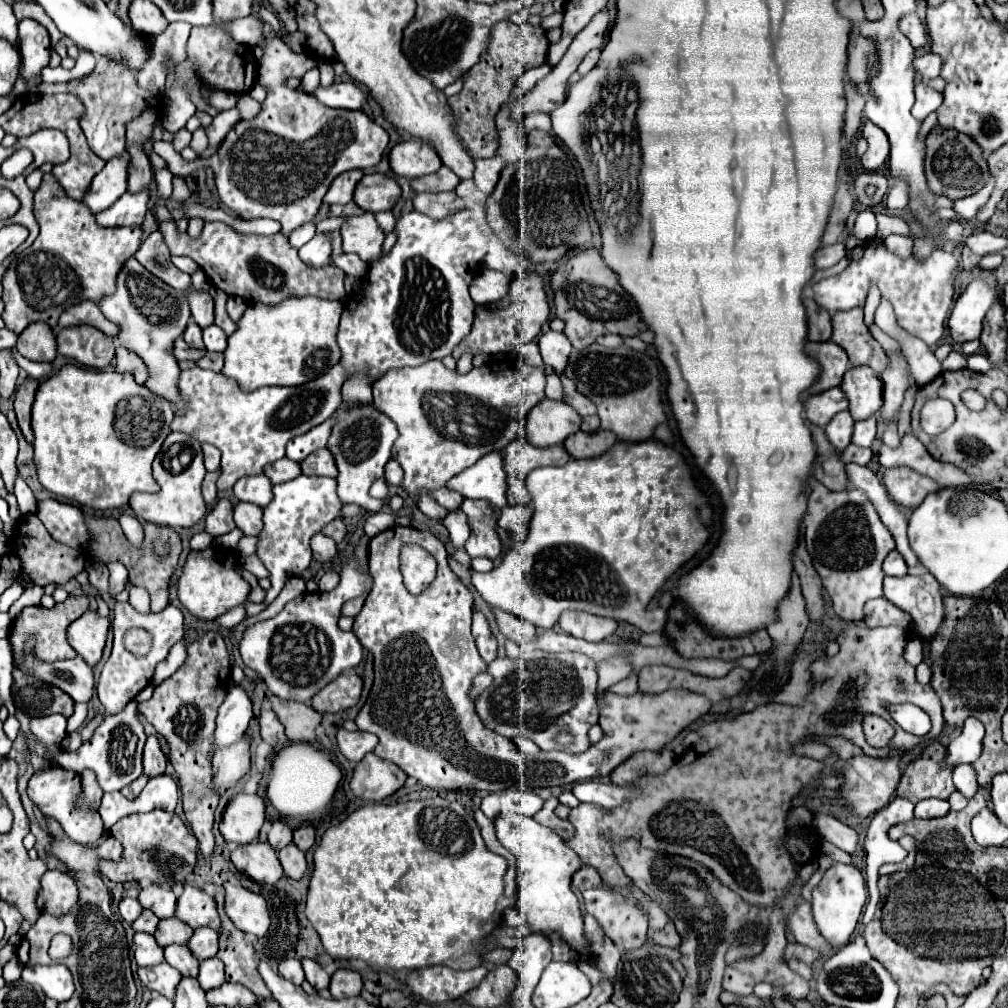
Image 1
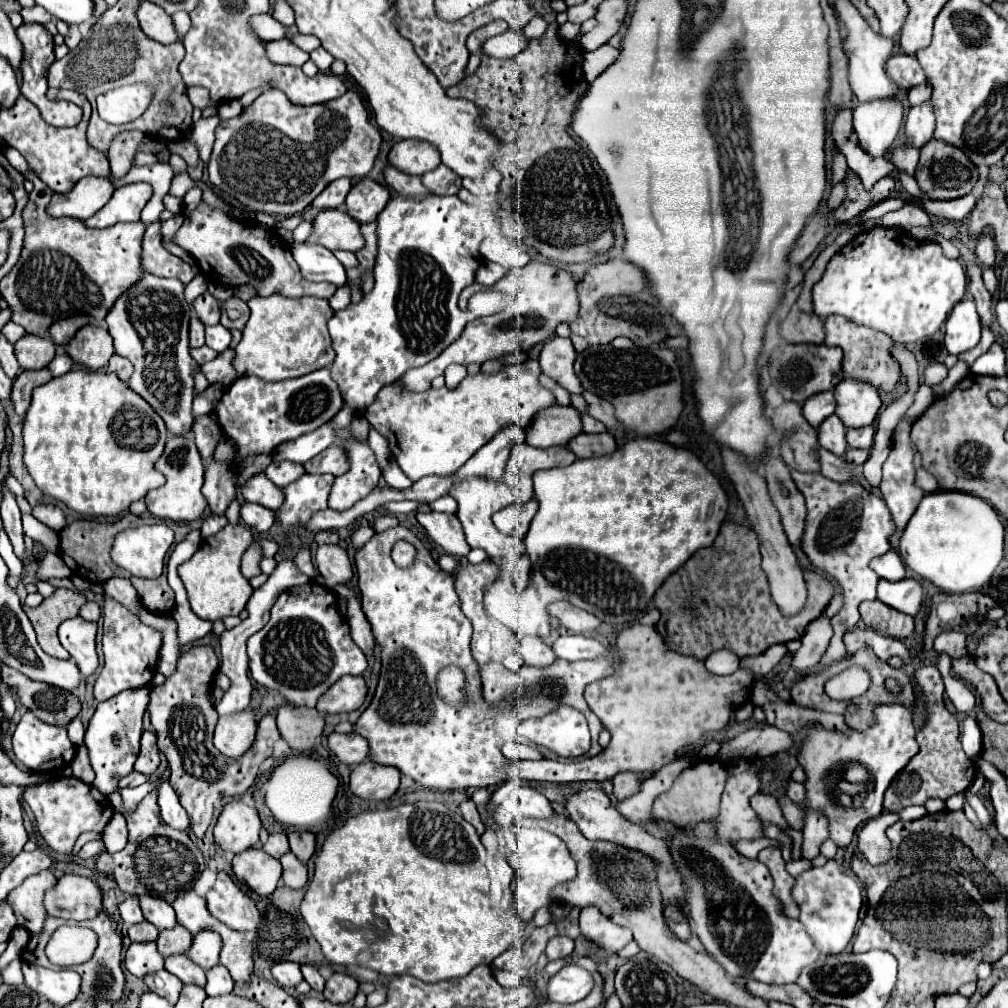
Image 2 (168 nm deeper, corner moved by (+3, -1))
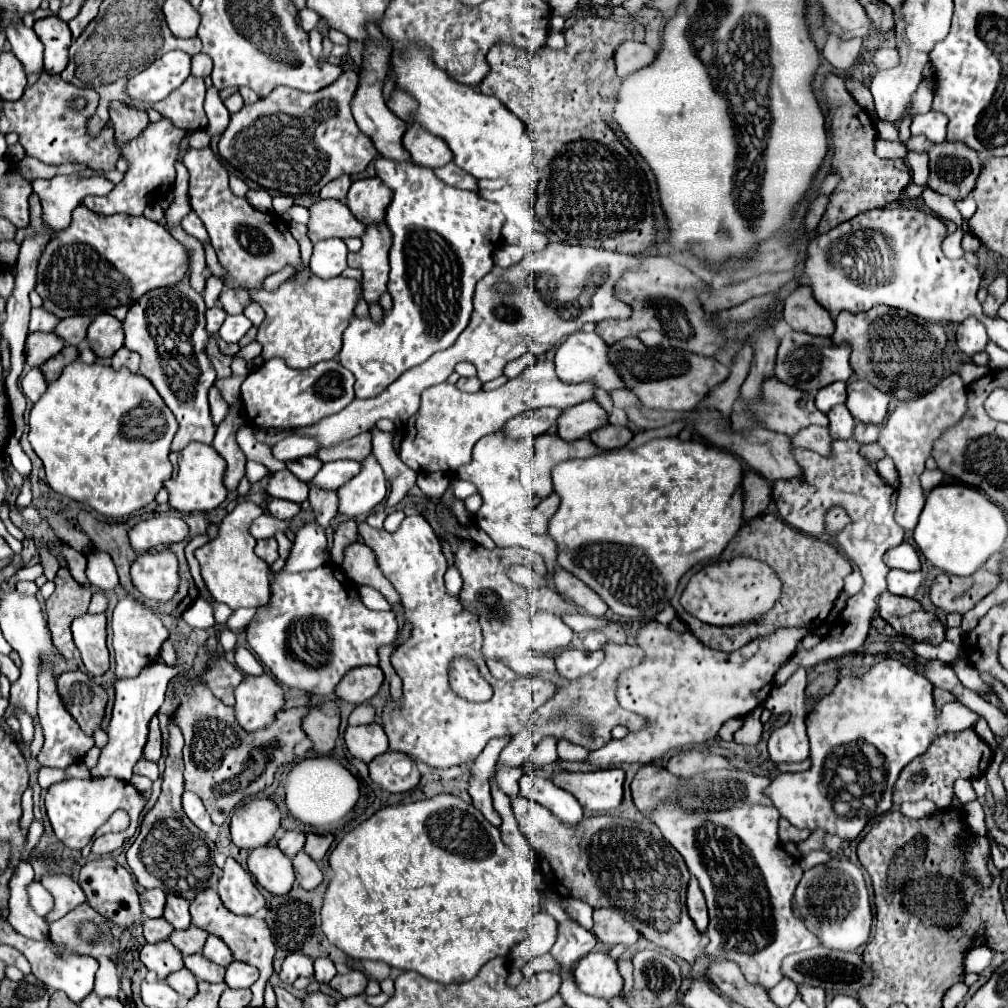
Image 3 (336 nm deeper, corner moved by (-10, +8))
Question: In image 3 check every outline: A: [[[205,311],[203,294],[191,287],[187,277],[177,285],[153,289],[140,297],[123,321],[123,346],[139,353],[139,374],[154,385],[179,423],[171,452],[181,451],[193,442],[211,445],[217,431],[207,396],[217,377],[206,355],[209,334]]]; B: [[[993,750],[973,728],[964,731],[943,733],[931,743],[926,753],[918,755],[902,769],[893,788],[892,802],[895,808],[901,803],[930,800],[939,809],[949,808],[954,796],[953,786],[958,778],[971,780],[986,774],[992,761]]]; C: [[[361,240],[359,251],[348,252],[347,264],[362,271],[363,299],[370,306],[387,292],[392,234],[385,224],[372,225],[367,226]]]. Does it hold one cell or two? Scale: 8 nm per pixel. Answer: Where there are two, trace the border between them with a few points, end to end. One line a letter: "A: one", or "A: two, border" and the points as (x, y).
A: one
B: one
C: one

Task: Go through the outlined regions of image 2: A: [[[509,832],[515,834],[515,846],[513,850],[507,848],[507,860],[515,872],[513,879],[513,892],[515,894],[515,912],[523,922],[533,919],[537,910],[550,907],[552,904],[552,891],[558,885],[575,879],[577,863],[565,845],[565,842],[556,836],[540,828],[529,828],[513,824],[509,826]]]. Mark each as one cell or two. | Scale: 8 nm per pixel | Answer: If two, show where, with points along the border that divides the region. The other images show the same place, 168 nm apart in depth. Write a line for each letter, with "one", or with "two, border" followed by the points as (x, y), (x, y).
A: one

